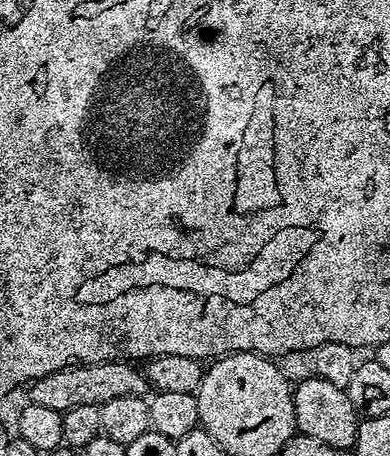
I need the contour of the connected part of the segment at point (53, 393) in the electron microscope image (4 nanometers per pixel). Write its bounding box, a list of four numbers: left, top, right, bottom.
[26,359,149,413]

